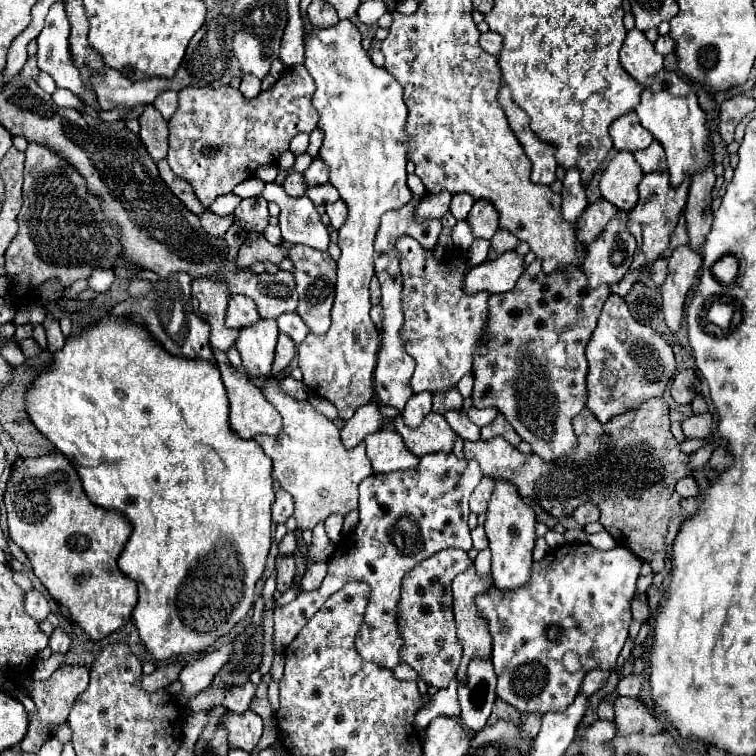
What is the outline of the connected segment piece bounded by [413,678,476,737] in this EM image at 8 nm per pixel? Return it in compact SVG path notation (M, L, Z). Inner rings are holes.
M455 678L449 682L447 688L437 690L437 692L429 698L429 702L423 704L423 708L421 708L419 714L415 716L413 726L415 726L417 730L423 730L423 728L427 728L427 724L429 724L433 718L437 718L437 716L455 718L469 737L474 737L476 734L475 731L467 728L467 726L463 724L463 720L461 720L461 706L459 706L459 700L457 700L457 680L455 680Z

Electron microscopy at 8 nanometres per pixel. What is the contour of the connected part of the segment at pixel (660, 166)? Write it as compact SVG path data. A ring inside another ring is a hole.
M653 140L649 148L645 148L641 152L635 152L635 160L643 168L643 172L655 172L655 170L665 170L667 168L665 152L663 152L663 148L657 140Z

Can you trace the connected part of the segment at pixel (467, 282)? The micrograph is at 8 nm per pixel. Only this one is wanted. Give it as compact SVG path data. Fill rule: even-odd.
M505 252L491 262L483 262L463 276L463 292L477 294L477 292L505 292L511 290L517 278L523 274L523 258L517 252Z

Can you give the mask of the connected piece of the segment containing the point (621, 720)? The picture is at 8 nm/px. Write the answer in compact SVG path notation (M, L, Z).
M617 698L615 700L615 726L617 732L627 736L633 732L641 734L659 734L663 732L661 722L655 718L653 710L649 710L637 698Z

